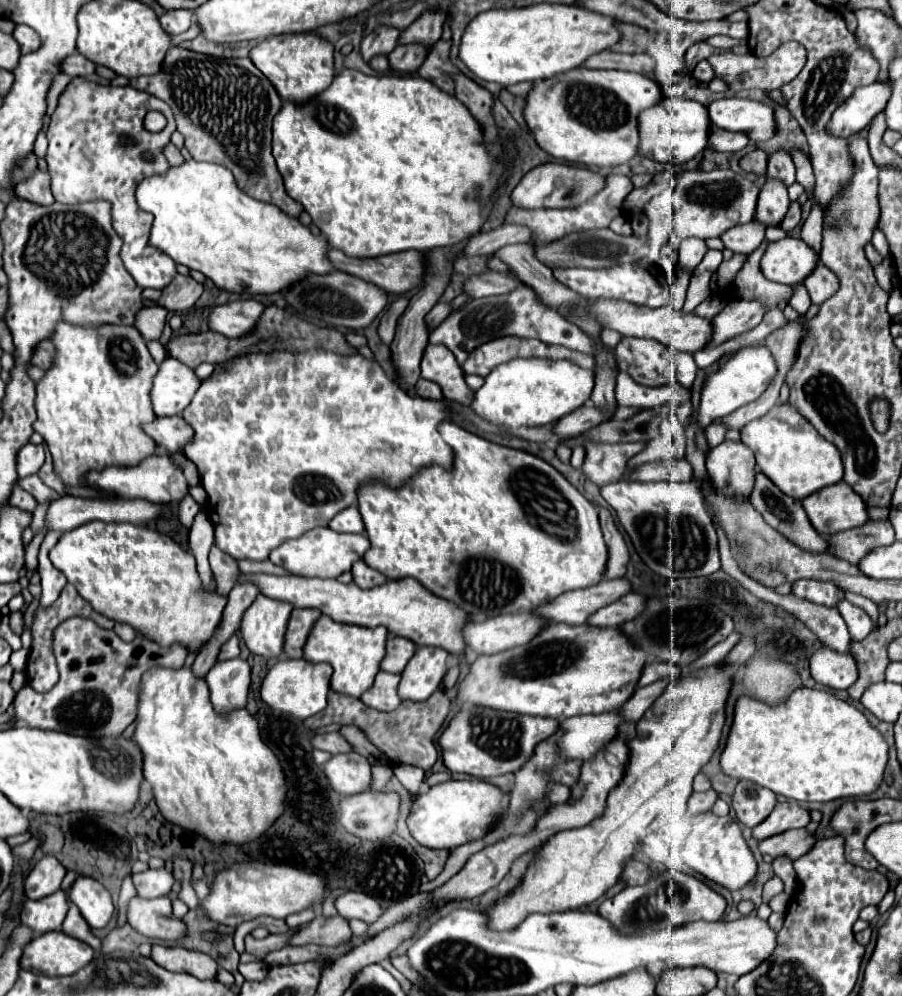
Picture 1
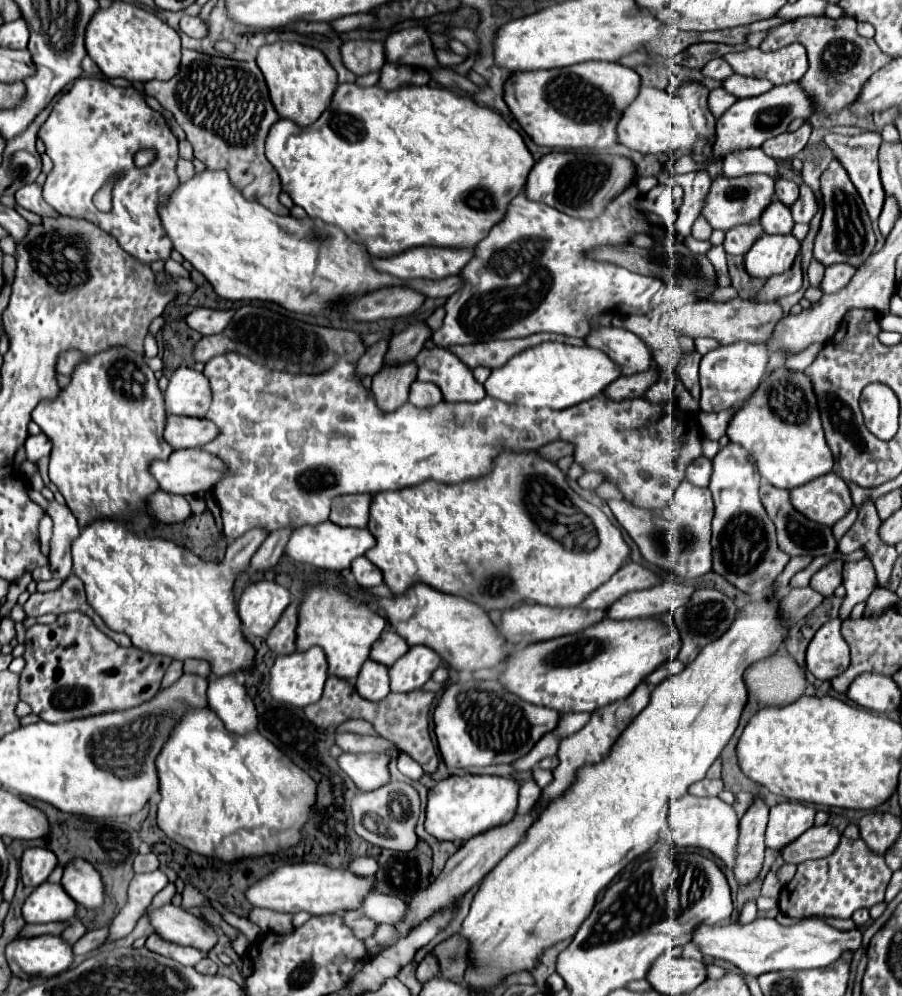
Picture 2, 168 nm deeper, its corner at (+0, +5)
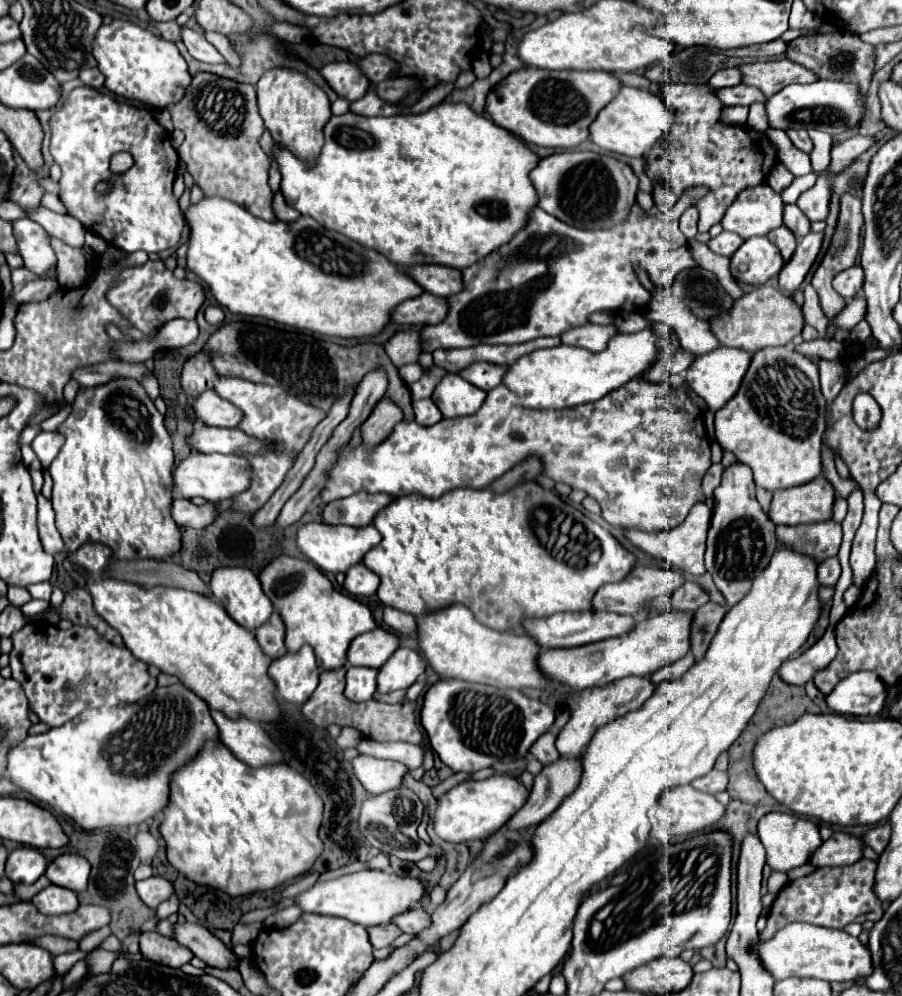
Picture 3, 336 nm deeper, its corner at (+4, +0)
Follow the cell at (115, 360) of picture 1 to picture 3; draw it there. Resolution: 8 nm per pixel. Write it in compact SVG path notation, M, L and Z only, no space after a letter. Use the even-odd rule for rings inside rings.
M121 378L105 386L81 388L73 402L71 416L57 432L65 436L65 444L49 466L53 478L51 502L55 524L67 552L75 552L83 544L103 544L111 548L115 560L165 560L181 550L181 530L169 514L173 498L169 488L165 488L173 472L171 436L163 426L163 416L139 382Z

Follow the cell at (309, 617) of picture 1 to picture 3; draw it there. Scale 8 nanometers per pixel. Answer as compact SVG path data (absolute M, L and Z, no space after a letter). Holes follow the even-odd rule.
M273 612L273 616L269 616L269 620L265 624L261 624L261 628L257 628L255 638L259 642L259 646L263 648L263 652L271 658L279 658L283 654L287 654L285 650L285 626L279 618L277 612Z

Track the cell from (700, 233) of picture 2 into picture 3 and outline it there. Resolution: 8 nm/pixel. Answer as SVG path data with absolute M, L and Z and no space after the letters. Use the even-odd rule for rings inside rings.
M668 82L661 86L661 91L667 108L673 112L673 128L671 128L669 136L663 136L663 140L659 140L647 152L645 174L649 176L649 180L653 184L657 180L663 180L669 186L669 190L675 194L675 198L681 198L687 188L705 186L707 194L695 202L695 208L699 210L699 232L707 232L713 224L721 222L721 218L725 216L725 210L729 208L729 204L733 204L733 200L739 196L739 192L743 192L749 186L759 186L759 184L767 182L771 168L779 162L777 148L773 146L773 142L769 140L769 136L765 132L757 132L749 126L733 126L733 124L721 122L721 112L725 108L725 104L717 98L717 88L713 88L711 84Z

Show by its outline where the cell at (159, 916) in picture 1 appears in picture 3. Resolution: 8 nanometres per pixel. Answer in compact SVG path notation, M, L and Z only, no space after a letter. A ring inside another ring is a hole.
M175 924L175 940L187 946L197 958L211 968L237 968L239 956L227 948L217 936L199 924Z

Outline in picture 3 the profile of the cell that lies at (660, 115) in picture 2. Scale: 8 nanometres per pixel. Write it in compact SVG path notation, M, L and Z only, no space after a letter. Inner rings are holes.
M621 86L617 96L597 114L597 120L589 126L589 140L603 150L617 152L623 156L641 158L647 150L669 132L673 122L673 114L667 110L663 100L647 90Z

